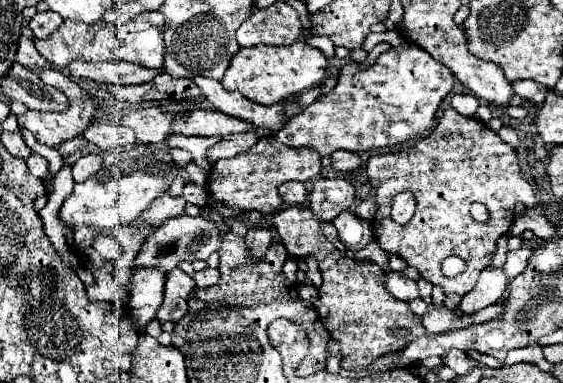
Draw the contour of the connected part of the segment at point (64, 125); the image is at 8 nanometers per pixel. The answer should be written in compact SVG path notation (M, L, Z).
M53 67L43 69L43 71L41 71L41 79L43 79L43 83L53 85L55 89L59 89L59 91L69 99L69 107L67 107L65 111L61 111L61 113L27 111L27 113L19 115L17 121L19 121L21 127L29 129L29 131L39 139L39 143L49 145L49 147L57 147L61 141L67 141L67 139L73 139L73 137L81 135L81 133L85 131L85 127L89 125L89 119L99 111L101 103L99 103L91 93L87 93L85 89L81 89L75 81L71 81L67 75L63 75L61 71L57 71L57 69L53 69Z

